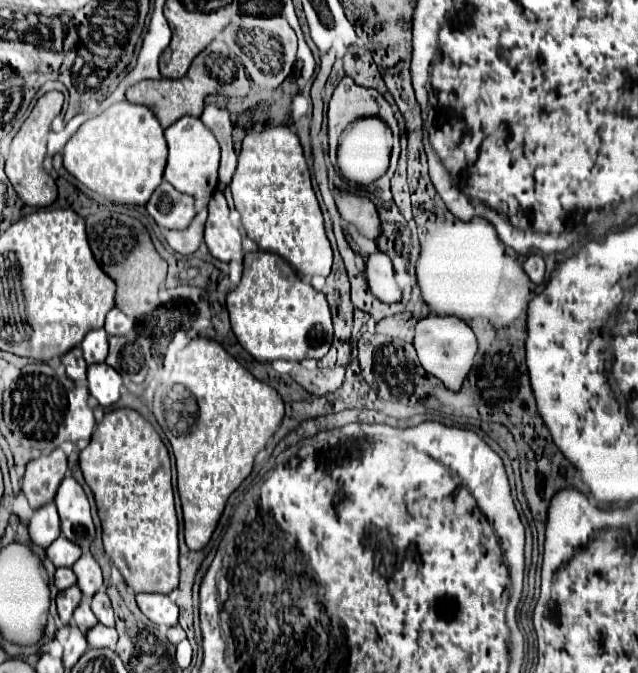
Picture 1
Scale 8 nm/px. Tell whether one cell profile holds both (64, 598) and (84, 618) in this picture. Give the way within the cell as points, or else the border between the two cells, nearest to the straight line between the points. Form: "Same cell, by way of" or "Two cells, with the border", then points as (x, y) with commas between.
Two cells, with the border (72, 623), (73, 614), (75, 613), (75, 610), (79, 607), (79, 604), (82, 602), (83, 598)

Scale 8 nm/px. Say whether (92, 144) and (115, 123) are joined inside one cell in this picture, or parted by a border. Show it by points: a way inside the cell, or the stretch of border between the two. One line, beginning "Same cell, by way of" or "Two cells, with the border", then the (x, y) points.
Same cell, by way of (104, 134)

